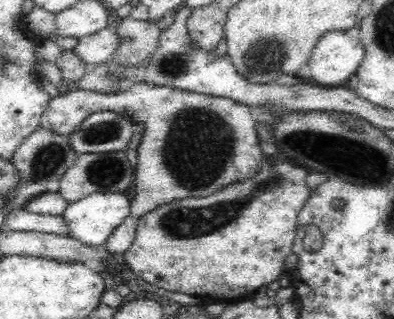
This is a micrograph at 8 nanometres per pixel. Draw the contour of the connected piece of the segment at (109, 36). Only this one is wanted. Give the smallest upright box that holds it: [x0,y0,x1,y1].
[72,28,117,65]

